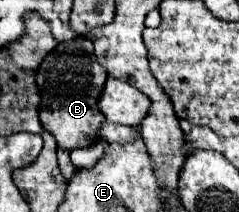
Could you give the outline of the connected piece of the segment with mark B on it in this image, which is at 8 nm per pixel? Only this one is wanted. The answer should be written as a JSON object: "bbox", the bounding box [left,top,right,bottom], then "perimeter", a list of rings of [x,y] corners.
{"bbox":[35,36,107,152],"perimeter":[[[79,36],[73,42],[57,44],[55,50],[49,52],[39,64],[35,80],[41,94],[39,120],[43,128],[55,136],[57,146],[67,152],[93,146],[99,140],[99,132],[105,122],[105,116],[99,110],[99,98],[107,80],[107,72],[93,54],[93,42]]]}

